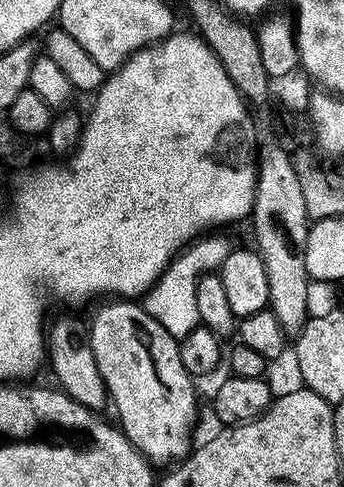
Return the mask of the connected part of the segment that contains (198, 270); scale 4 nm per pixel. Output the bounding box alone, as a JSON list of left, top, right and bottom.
[142,236,234,340]

